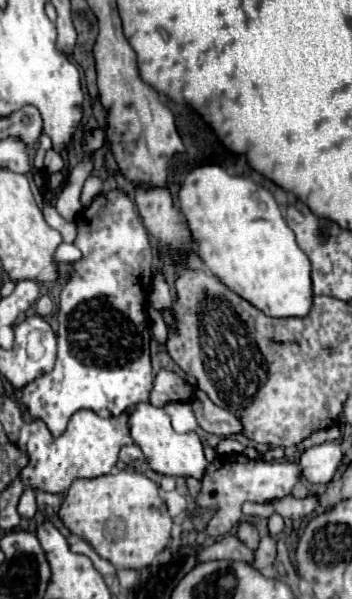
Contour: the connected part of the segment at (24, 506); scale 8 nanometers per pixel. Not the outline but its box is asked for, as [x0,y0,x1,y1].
[18,491,36,519]

